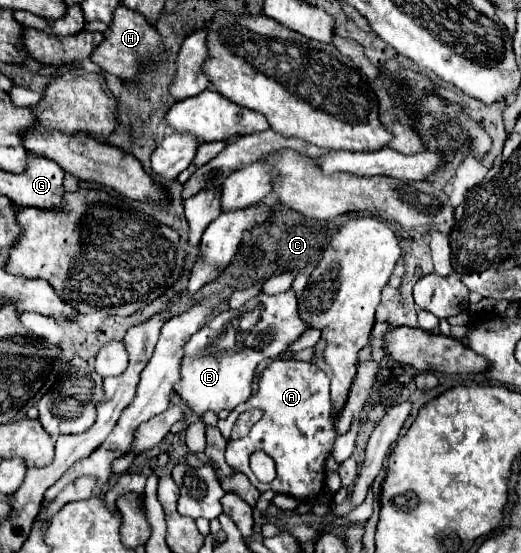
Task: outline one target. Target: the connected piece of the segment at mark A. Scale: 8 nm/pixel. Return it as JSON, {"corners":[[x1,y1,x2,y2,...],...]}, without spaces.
{"corners":[[275,358,261,372,257,386,259,390,231,414,259,408,263,416,257,424,253,424,245,438,227,442,225,460,237,472,243,472,259,492,265,492,267,484,261,484,249,470,251,452,263,450,277,464,277,478,269,484,269,488,277,494,287,494,301,502,311,502,325,488,325,460,333,452,333,442,339,438,329,396,329,378,311,362]]}

